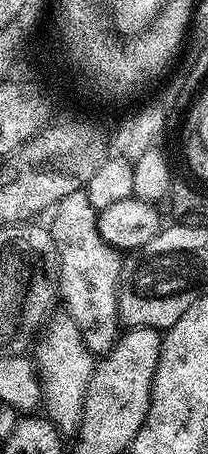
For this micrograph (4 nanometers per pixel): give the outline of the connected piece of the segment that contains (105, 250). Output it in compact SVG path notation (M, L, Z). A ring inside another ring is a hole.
M85 189L72 192L60 200L53 211L54 223L49 223L48 229L52 240L56 244L58 253L58 293L61 305L66 305L69 321L76 324L80 332L83 344L94 356L109 354L119 340L120 315L118 313L118 292L122 281L124 258L113 246L107 245L106 241L98 232L98 211L92 208Z

